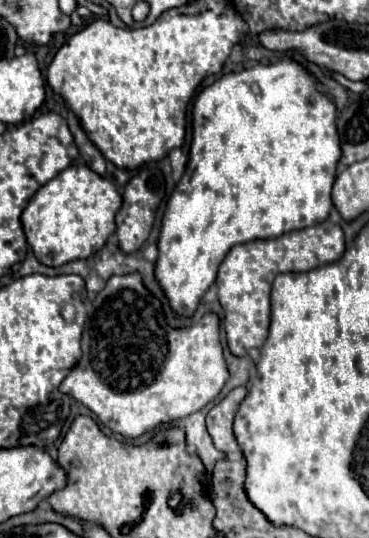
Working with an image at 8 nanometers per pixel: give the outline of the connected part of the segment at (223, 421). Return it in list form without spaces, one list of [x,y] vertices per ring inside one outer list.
[[[240,386],[240,388],[234,388],[222,402],[218,402],[206,416],[206,426],[208,426],[208,434],[212,436],[214,440],[214,446],[222,452],[238,452],[240,446],[234,438],[234,432],[232,432],[232,420],[234,420],[234,414],[240,406],[240,402],[244,400],[246,396],[246,388]]]

